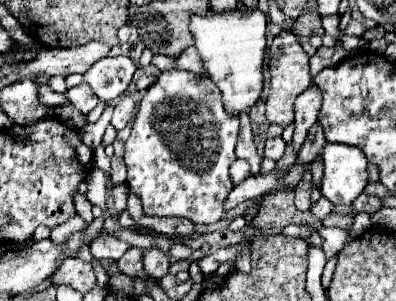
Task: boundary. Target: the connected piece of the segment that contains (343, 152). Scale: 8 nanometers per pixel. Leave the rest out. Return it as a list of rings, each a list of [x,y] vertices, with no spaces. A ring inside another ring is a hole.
[[[326,144],[320,152],[324,160],[322,196],[332,204],[352,204],[368,186],[366,156],[346,144]]]

